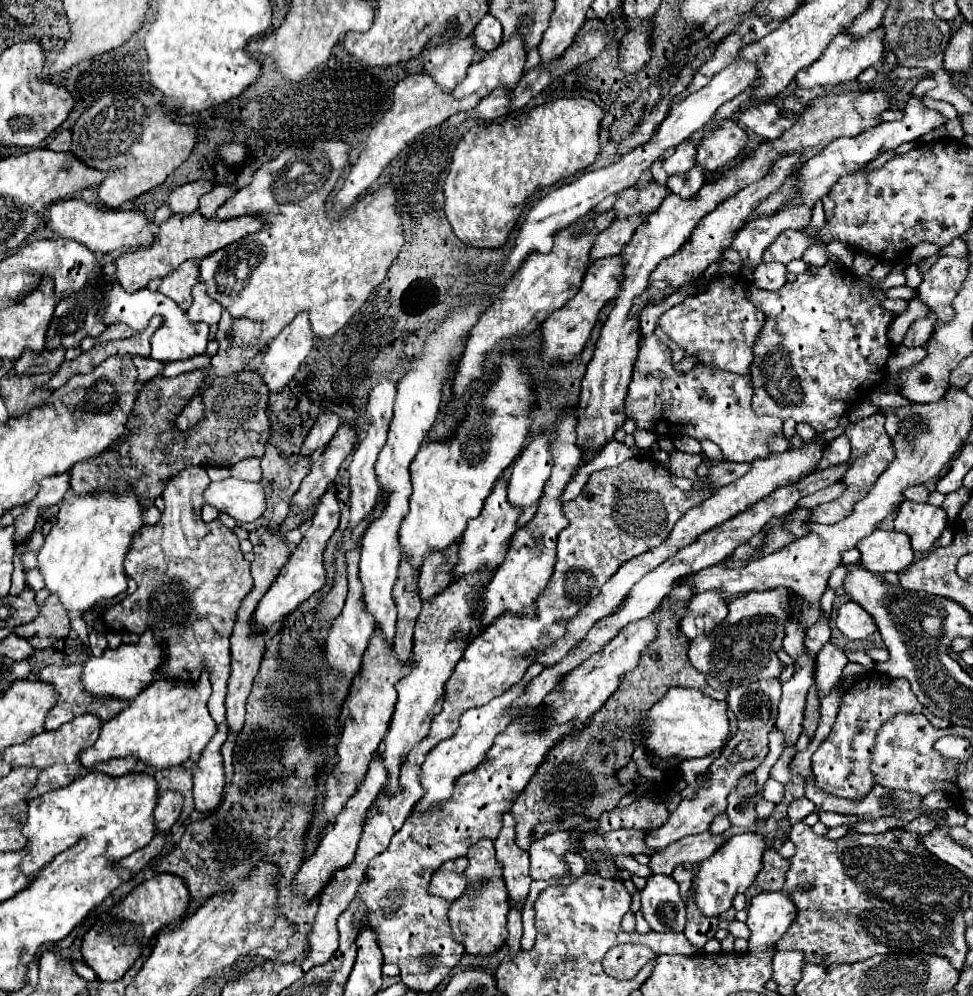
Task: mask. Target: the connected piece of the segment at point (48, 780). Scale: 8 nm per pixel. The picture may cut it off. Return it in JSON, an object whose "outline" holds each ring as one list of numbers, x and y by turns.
{"outline":[[81,714,77,718,73,718,71,722,63,724,61,728,57,730,47,730,39,736,33,736,29,738,27,742,23,744,17,744,17,746,9,746,5,748,5,754,3,754,3,760,9,762,9,764,21,764,21,766,37,766,41,770,41,778,37,782,37,786,27,794,27,798,35,798,43,792,51,792,55,788,61,788,68,785,71,782,71,776,84,775,83,771,78,771,75,768,78,765,79,754,87,748,87,746,93,746,93,742,97,742,99,738,99,732,101,732,101,718,97,718,95,714]]}

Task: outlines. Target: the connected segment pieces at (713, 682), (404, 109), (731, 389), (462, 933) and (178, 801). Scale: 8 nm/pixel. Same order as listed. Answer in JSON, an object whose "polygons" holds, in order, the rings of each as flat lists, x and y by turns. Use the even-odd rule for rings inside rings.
{"polygons":[[[773,588,773,590,763,590,763,592,747,592,735,600,729,602,729,614,725,618,725,622,721,622,721,626,717,626,717,630,713,630,713,634,707,636,699,636,691,642,689,648,689,660,691,664,705,674,707,682,711,688,721,690,721,688,737,688,737,686,747,686,753,682,759,682,763,678,775,678,781,674,781,660,777,658,777,650,781,648,781,642,785,638,785,626,789,622,789,616,793,614,795,602,801,598,799,594,795,594,789,588]],[[411,74,403,80,399,80,395,84,393,90,393,106,387,110,387,114,373,126,369,140,365,144,365,150,359,154,359,160,355,162,355,166,349,172,349,178,345,180,343,188,339,190,337,198,335,198,335,212,341,212,343,208,349,208,357,196,361,196,375,180,377,176,383,172,383,168,411,142,415,140,419,134,423,134,427,128,435,128,439,124,443,124,449,116,461,112,461,110,469,110,475,108,479,104,481,96,479,94,471,94,467,98,453,98,451,90,441,90,441,86,429,76,429,74]],[[641,336,639,340,639,356,633,368,633,382,629,386,629,394,625,400,625,414,637,424,637,430,647,430,659,436,691,436,695,440,711,440,715,442,729,462,753,462,753,458,765,458,769,454,767,438,775,432,781,432,781,418,757,416,751,408,753,382,751,374,733,374,727,370,715,370,713,366,695,364,691,372,683,374,675,370,669,348,655,336]],[[481,840,475,846,471,846,467,860,469,860,469,868,465,870,467,894,463,894,449,908,453,938,465,946,467,954,473,954,473,956,493,954,503,946,507,938,507,914,509,914,509,898,507,898,505,884,501,884,503,878,495,858,493,840],[473,884,479,886,477,892,473,892]],[[165,792,159,798,159,804,155,808,155,820,159,832,167,832,179,818,183,810,183,794,181,792]]]}

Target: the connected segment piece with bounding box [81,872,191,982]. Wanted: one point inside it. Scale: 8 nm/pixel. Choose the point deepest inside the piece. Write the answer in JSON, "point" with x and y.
{"point":[120,936]}

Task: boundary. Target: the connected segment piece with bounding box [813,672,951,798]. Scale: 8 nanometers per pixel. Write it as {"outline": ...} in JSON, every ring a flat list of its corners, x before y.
{"outline":[[873,672,855,678,851,688,841,696,839,712,835,724,831,726,829,736,813,754,813,776,815,784,833,796,839,798,863,798,877,782,871,772,871,748,875,746,877,730,883,722,893,718,895,714,925,714,929,722,937,722,937,728,947,728,951,722,945,718,937,718,917,702,917,696,911,692,909,682,905,678,889,678,887,674]]}

